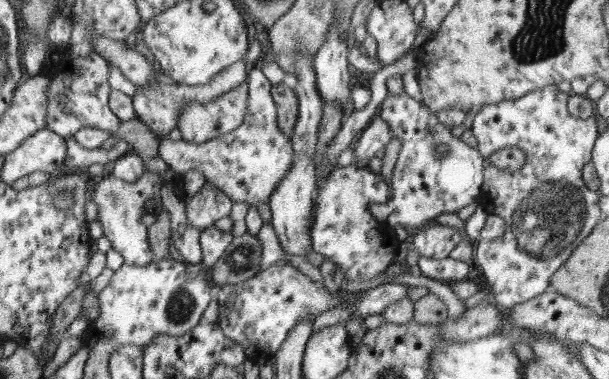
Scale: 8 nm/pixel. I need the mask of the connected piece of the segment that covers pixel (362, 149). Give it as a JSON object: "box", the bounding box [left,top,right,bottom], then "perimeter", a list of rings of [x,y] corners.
{"box":[353,116,394,163],"perimeter":[[[380,116],[374,117],[368,124],[368,128],[361,132],[361,137],[353,152],[353,163],[366,157],[372,159],[378,151],[382,151],[391,142],[393,137],[394,134],[388,122],[385,122]]]}

